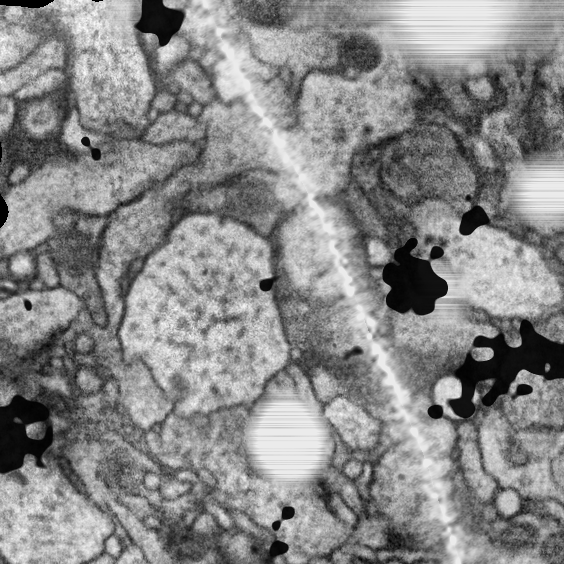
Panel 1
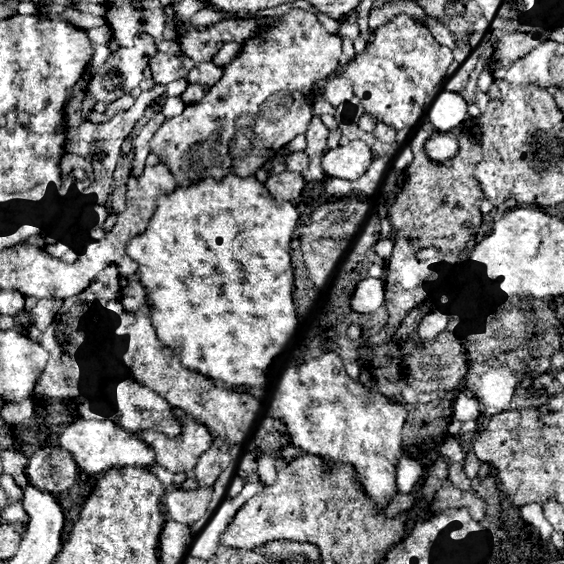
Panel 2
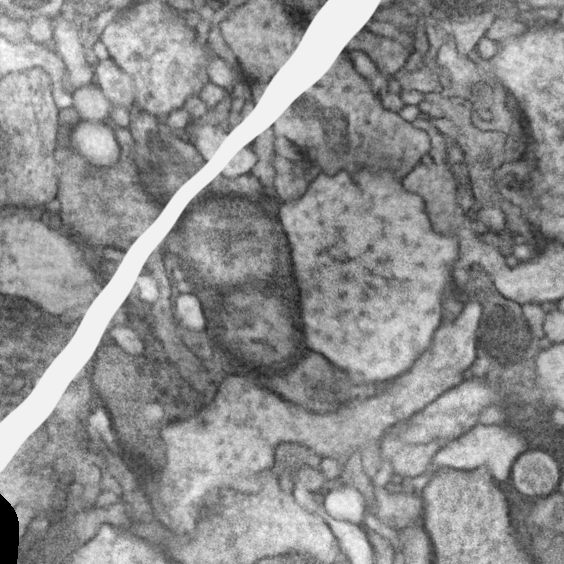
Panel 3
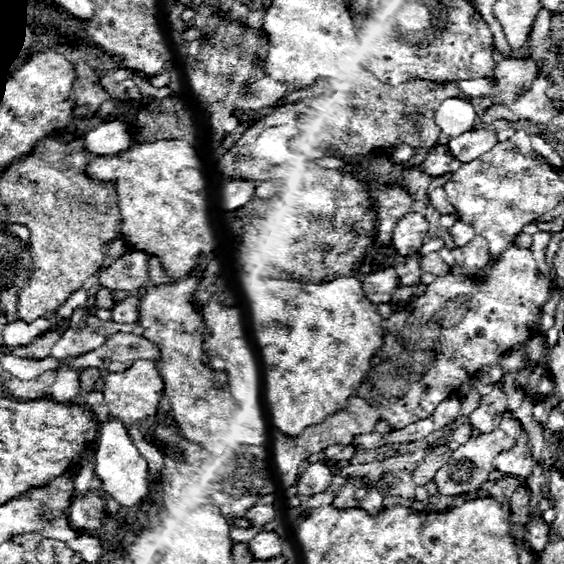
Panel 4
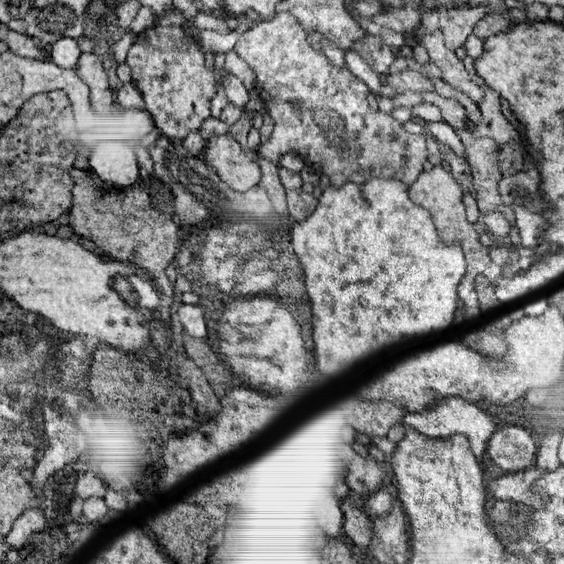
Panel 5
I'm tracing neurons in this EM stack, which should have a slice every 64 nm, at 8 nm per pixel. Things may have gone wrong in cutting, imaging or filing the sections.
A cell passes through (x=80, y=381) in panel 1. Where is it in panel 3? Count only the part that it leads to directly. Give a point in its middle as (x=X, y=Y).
(x=492, y=217)

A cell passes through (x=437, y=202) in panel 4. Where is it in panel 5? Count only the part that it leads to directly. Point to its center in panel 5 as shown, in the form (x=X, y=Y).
(x=194, y=144)

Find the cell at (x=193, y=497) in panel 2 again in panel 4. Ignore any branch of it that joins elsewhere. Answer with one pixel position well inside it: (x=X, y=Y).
(x=66, y=383)

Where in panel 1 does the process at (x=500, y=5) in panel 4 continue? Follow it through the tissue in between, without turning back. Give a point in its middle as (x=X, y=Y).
(x=562, y=462)

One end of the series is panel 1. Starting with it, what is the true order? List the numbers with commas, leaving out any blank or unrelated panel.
1, 5, 3, 2, 4

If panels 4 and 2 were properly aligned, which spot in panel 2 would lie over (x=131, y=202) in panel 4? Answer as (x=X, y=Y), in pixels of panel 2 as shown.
(x=341, y=448)

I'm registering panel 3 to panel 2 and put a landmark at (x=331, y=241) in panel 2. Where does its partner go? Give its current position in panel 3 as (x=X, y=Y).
(x=249, y=236)

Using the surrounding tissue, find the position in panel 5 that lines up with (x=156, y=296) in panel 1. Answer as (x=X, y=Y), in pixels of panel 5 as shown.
(x=429, y=306)

